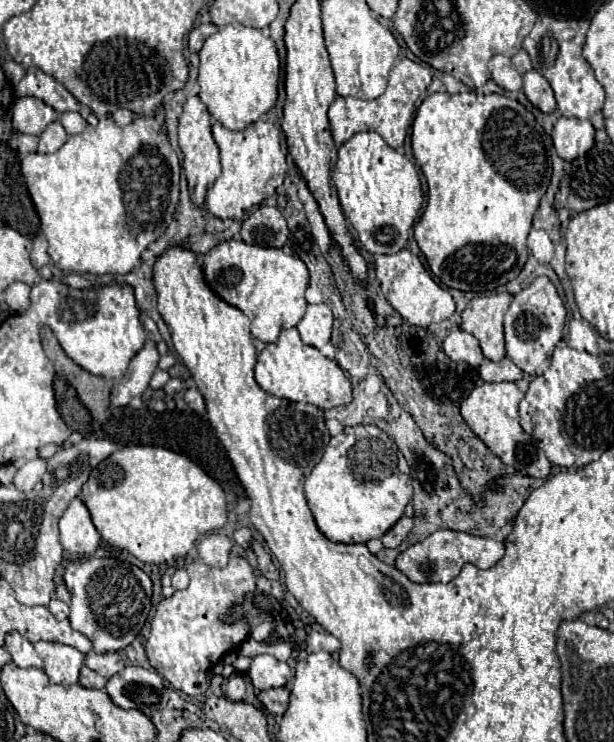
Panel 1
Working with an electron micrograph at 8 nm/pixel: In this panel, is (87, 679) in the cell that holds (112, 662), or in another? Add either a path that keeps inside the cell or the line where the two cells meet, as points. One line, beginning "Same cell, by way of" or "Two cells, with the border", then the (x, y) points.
Two cells, with the border (85, 666), (92, 669), (92, 671), (96, 671), (96, 673), (99, 673), (100, 675), (102, 675), (102, 677), (104, 677), (104, 679), (107, 680)

